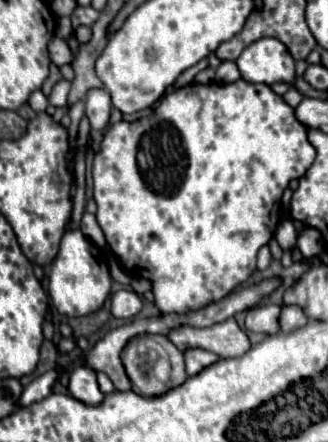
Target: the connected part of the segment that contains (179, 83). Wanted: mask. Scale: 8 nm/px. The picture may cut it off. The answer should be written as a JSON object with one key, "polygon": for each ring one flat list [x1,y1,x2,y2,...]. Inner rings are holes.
{"polygon":[[207,58,198,62,196,65,191,68,185,70,183,73,179,75,179,77,174,82,174,86,176,88,184,87,186,85,190,85,190,83,194,82,194,78,198,72,207,68,209,66,209,61]]}

